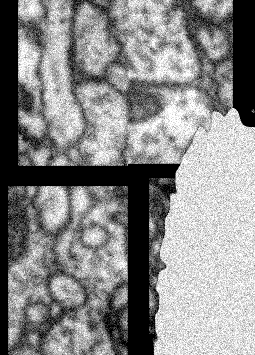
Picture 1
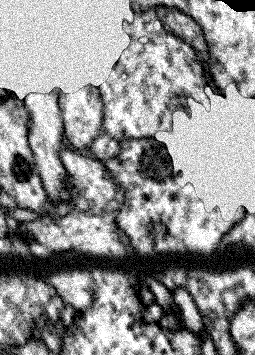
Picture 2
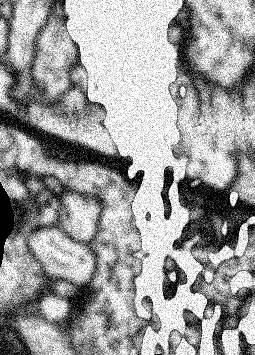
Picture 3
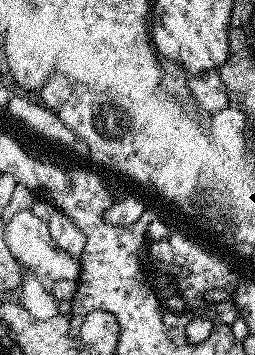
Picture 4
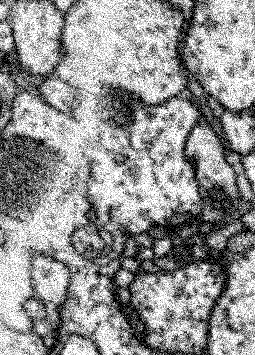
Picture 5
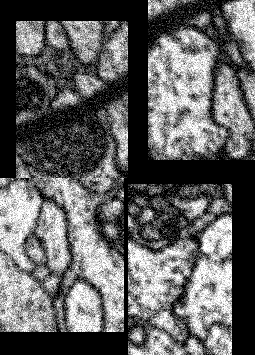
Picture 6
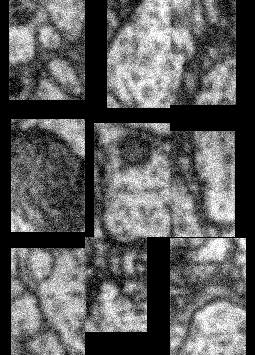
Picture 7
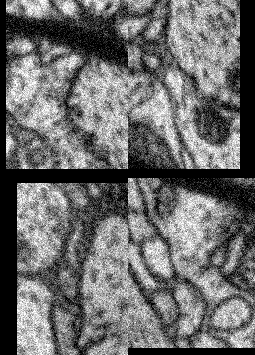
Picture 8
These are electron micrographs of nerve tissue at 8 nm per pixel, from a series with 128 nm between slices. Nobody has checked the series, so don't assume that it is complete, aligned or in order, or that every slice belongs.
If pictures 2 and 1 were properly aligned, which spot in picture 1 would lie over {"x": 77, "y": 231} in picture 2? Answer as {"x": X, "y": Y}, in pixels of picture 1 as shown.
{"x": 76, "y": 160}

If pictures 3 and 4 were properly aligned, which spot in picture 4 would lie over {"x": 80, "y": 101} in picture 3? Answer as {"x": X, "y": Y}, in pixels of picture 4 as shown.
{"x": 69, "y": 92}

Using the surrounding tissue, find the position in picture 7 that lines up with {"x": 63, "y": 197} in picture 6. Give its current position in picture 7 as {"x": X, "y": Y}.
{"x": 68, "y": 311}

